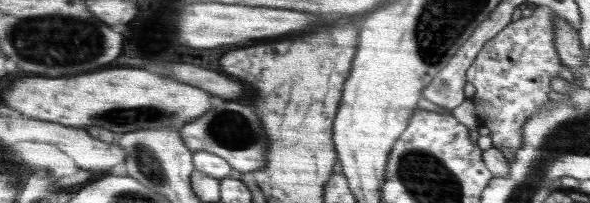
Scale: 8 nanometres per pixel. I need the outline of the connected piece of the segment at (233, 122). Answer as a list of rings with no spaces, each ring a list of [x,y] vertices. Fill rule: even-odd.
[[[225,101],[223,105],[212,107],[208,114],[193,122],[187,122],[178,132],[185,147],[192,151],[193,155],[201,150],[214,153],[243,174],[263,169],[267,163],[265,153],[269,149],[269,139],[265,137],[257,113],[251,107],[239,105],[235,101]]]

